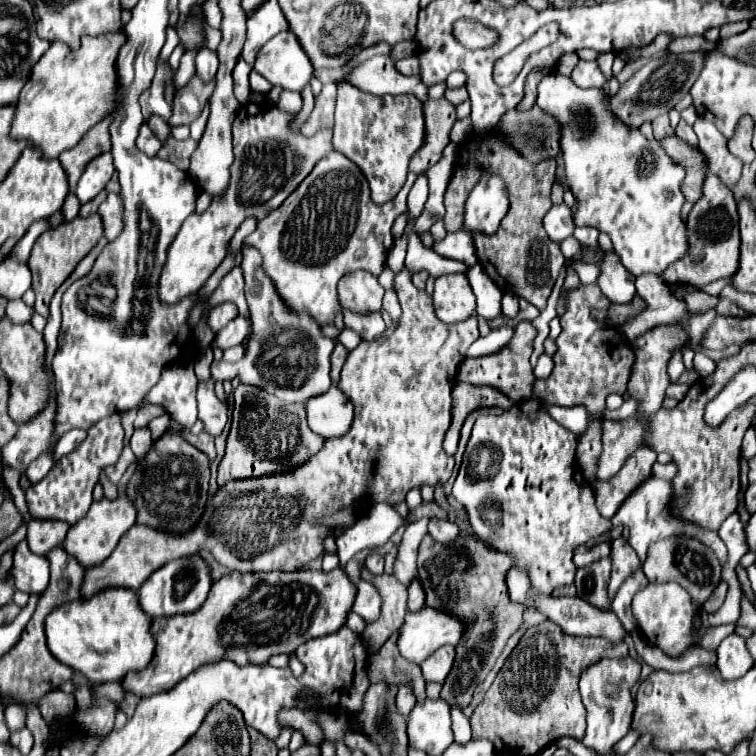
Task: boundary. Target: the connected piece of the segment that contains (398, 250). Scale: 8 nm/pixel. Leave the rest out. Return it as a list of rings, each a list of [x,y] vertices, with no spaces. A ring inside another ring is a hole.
[[[407,232],[403,234],[403,238],[395,240],[393,248],[389,250],[389,256],[387,256],[387,268],[391,268],[391,272],[399,272],[405,264],[405,252],[407,252]]]

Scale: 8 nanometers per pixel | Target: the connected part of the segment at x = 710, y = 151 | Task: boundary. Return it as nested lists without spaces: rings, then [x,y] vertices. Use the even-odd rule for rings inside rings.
[[[697,118],[697,122],[693,124],[693,130],[699,138],[699,150],[705,154],[709,162],[709,170],[715,176],[719,176],[725,186],[731,188],[741,176],[743,162],[729,152],[727,140],[711,122]]]

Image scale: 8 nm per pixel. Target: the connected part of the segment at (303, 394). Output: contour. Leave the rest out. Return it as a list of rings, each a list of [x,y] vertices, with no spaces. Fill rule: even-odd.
[[[243,248],[241,268],[245,274],[245,296],[251,312],[253,334],[249,338],[245,356],[233,364],[225,360],[215,360],[211,364],[211,376],[219,382],[233,380],[237,376],[241,384],[263,388],[265,392],[277,396],[287,404],[307,402],[309,398],[329,390],[329,358],[333,352],[333,342],[323,336],[321,326],[307,310],[289,310],[289,306],[281,302],[273,280],[265,274],[261,266],[261,254],[255,248]],[[273,372],[275,380],[269,380],[269,374]]]

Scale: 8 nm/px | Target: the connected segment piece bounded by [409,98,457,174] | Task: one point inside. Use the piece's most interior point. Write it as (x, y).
(440, 116)

